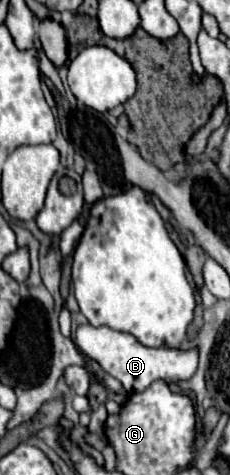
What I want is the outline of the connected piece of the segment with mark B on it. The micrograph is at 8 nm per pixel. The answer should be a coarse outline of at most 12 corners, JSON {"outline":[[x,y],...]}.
{"outline":[[83,324],[79,348],[143,392],[189,380],[197,350],[147,348],[131,334]]}

